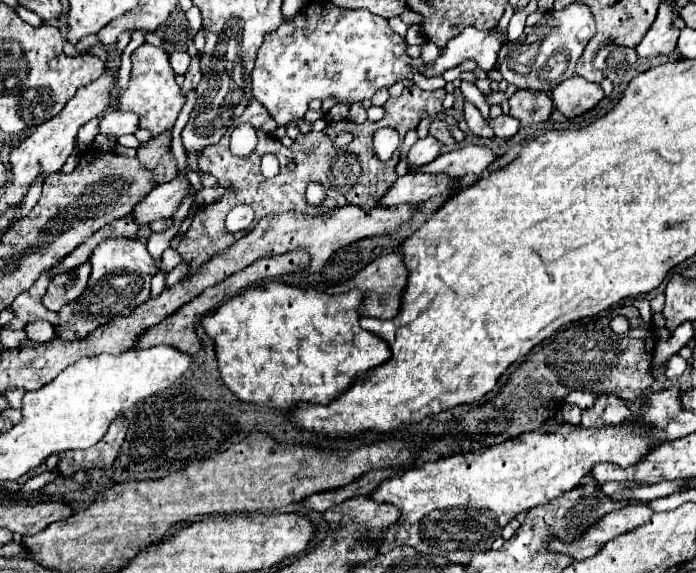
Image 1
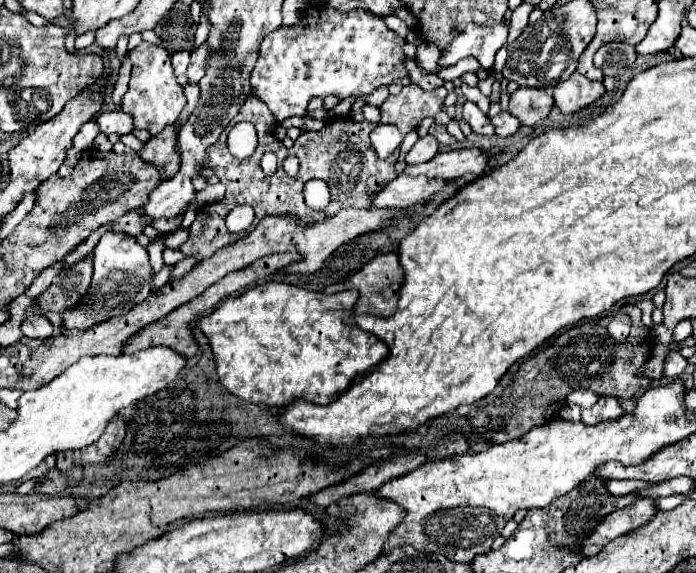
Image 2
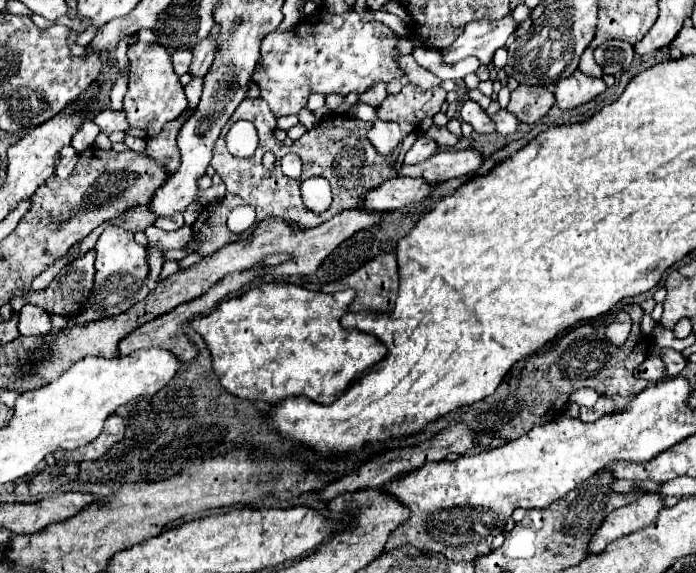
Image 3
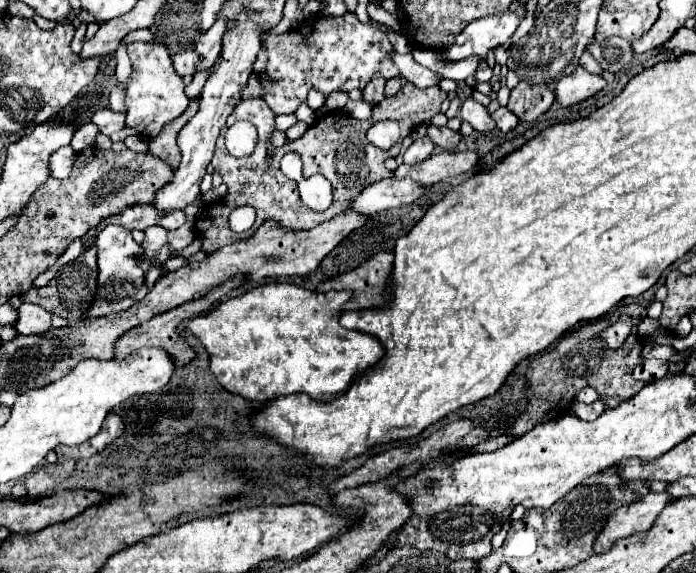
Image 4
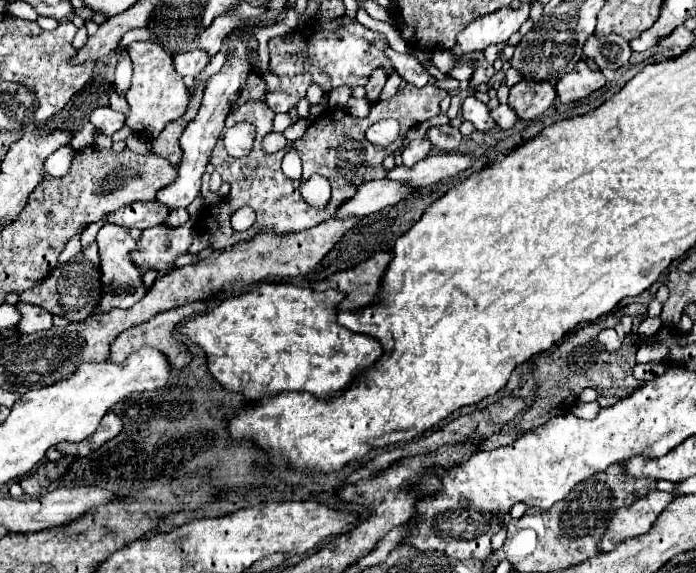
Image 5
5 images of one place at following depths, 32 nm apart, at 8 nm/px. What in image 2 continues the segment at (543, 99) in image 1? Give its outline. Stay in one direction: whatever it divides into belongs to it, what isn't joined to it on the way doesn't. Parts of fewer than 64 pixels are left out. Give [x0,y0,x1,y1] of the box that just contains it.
[508,88,554,126]

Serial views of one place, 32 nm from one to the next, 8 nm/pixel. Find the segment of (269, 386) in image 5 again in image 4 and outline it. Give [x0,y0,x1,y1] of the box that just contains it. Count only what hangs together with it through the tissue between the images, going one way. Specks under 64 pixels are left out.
[186,284,384,402]

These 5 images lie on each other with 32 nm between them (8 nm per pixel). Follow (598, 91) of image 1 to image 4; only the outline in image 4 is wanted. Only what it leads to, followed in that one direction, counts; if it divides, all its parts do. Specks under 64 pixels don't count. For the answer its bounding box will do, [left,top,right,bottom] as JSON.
[556,66,606,106]

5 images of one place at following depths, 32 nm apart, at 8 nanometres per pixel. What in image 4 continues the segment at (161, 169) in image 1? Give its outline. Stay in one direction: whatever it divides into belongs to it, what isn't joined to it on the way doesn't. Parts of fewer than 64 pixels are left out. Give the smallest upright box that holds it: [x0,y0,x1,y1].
[150,98,200,168]

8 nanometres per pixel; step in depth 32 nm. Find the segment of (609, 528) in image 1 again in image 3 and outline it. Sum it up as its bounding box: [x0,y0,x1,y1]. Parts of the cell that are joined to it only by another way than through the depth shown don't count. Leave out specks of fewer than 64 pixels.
[590,492,664,554]

